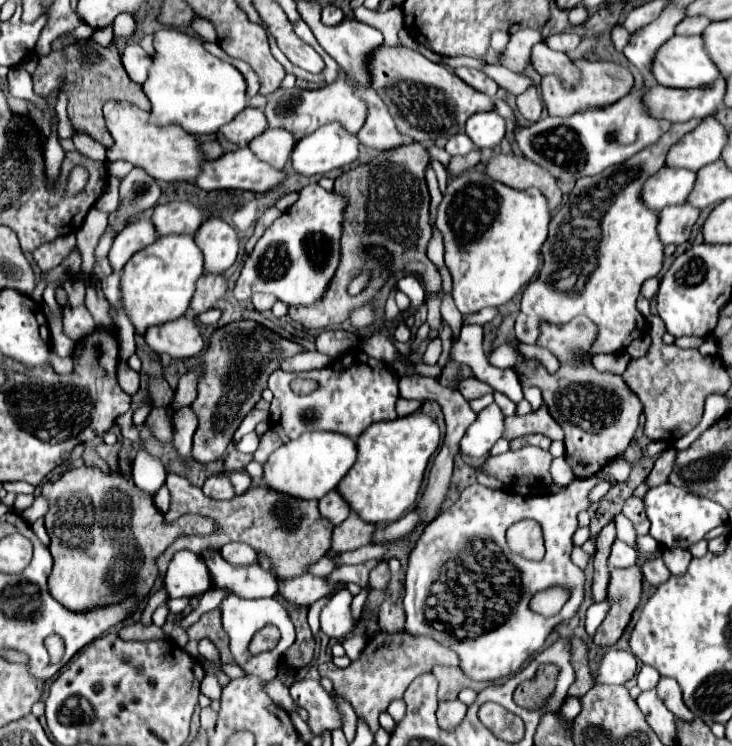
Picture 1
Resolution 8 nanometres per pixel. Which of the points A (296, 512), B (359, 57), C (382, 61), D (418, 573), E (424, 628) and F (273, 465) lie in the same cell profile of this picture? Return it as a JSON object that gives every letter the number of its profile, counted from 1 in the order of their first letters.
{"A":1,"B":2,"C":3,"D":4,"E":4,"F":5}

